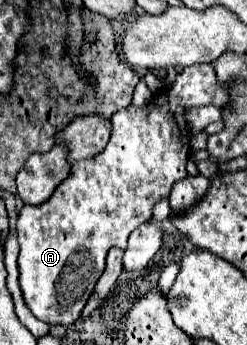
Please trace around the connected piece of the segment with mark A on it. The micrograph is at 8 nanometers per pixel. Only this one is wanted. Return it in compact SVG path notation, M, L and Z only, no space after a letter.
M193 64L193 66L183 68L183 72L177 74L175 84L173 84L171 88L159 92L149 104L145 104L145 106L141 106L141 108L129 104L129 106L123 108L121 112L113 114L113 118L111 118L111 138L109 138L109 144L105 146L105 150L103 150L101 154L93 156L93 158L85 158L85 160L79 160L79 162L71 164L69 176L55 188L53 196L51 196L47 202L43 202L43 204L39 204L39 206L23 206L23 208L21 208L19 220L17 220L17 240L19 240L19 248L21 248L21 250L19 250L19 260L17 260L17 262L19 262L19 284L21 284L21 292L23 292L23 298L25 298L27 306L29 306L29 310L31 310L39 320L43 320L43 322L47 322L47 324L63 324L63 326L67 326L67 324L73 324L73 322L79 318L79 314L81 314L81 310L83 310L87 298L91 296L91 292L93 292L97 280L101 278L101 274L103 274L103 270L105 270L105 258L107 258L109 248L113 248L113 246L125 248L129 234L131 234L137 226L149 222L151 210L153 210L155 202L159 202L159 200L163 200L163 198L169 198L169 192L171 192L173 184L179 182L179 180L183 180L183 178L187 178L185 166L187 166L191 148L189 148L189 128L187 128L187 122L185 122L185 112L187 112L189 108L203 106L203 104L213 104L213 106L225 108L229 102L231 102L229 86L227 86L227 84L221 84L221 82L217 80L215 68L213 68L211 64Z

